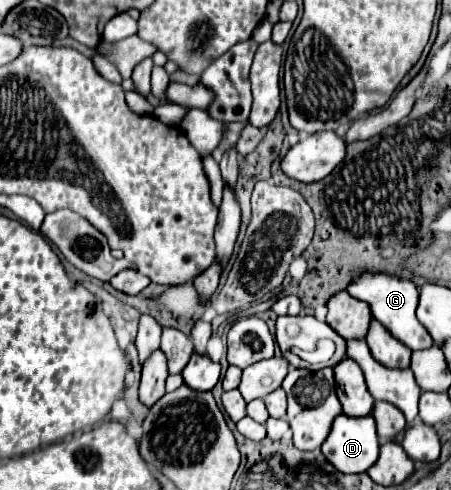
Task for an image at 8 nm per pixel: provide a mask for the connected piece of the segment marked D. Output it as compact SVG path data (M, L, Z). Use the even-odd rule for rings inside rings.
M340 414L332 434L328 434L328 440L322 444L322 454L344 474L366 472L378 460L374 418L350 418Z

